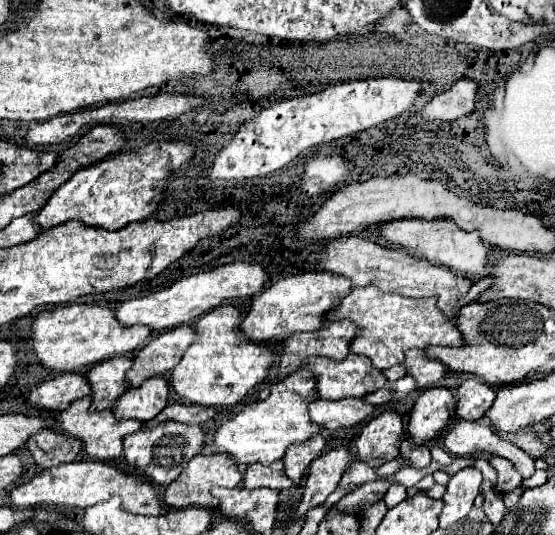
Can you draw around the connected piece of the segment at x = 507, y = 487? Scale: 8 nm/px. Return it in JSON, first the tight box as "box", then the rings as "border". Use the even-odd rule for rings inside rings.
{"box":[489,457,523,491],"border":[[[491,457],[489,463],[491,463],[493,469],[497,471],[497,483],[495,483],[495,487],[497,487],[499,491],[511,491],[511,489],[515,489],[517,485],[521,485],[523,477],[519,475],[519,471],[513,467],[511,461],[507,461],[507,459],[503,459],[503,457]]]}

